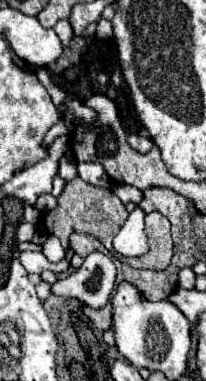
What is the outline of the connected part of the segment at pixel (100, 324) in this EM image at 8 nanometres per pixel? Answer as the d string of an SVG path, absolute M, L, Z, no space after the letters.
M83 306L85 316L101 330L109 330L113 326L113 312L111 306L105 306L105 310L89 310L87 306Z

